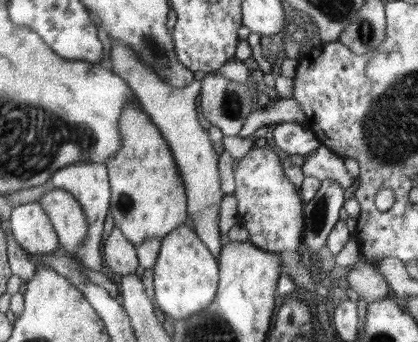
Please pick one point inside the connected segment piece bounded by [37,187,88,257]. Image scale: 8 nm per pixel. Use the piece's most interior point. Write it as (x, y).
(67, 217)

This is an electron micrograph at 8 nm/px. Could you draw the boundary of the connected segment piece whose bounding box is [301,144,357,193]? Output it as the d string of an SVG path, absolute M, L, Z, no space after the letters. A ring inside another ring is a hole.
M321 144L313 154L305 158L301 169L304 176L314 176L318 180L326 178L336 180L348 193L349 190L355 189L357 182L344 167L344 161L344 158Z

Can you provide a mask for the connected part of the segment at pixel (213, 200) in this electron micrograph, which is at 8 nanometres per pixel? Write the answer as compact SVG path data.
M112 40L110 62L107 66L130 86L134 95L138 97L143 112L146 112L152 122L156 124L162 138L167 142L184 184L187 196L188 223L218 263L222 246L220 244L220 228L218 228L218 207L220 207L224 192L221 189L218 170L220 156L212 146L208 131L202 128L198 120L195 98L199 95L199 82L194 82L185 88L166 85L160 78L160 74L152 72L128 46L124 46L122 42L116 42L116 40Z

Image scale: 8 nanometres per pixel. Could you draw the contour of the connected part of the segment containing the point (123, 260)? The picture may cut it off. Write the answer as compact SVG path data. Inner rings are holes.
M112 228L111 233L103 241L103 256L106 264L120 275L134 274L139 266L137 250L134 244L130 244L122 230Z

